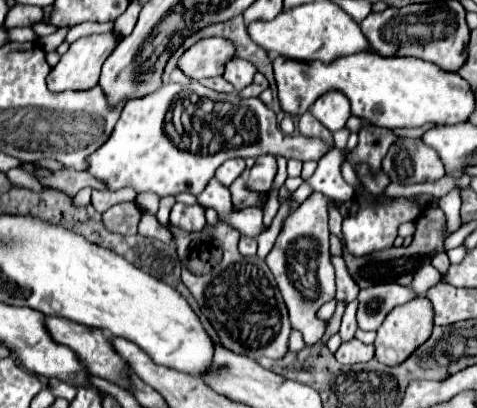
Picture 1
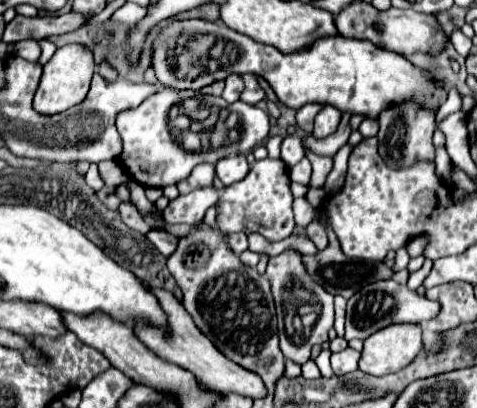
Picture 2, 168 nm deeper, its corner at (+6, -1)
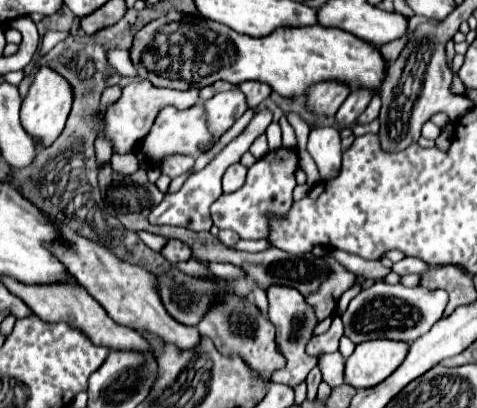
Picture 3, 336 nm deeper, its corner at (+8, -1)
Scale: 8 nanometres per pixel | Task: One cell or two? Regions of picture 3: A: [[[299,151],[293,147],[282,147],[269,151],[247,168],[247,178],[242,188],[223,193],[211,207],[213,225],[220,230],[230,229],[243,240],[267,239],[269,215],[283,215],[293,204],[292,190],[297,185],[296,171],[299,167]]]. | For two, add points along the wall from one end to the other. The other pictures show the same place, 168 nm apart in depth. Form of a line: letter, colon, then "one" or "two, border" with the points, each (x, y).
A: one

